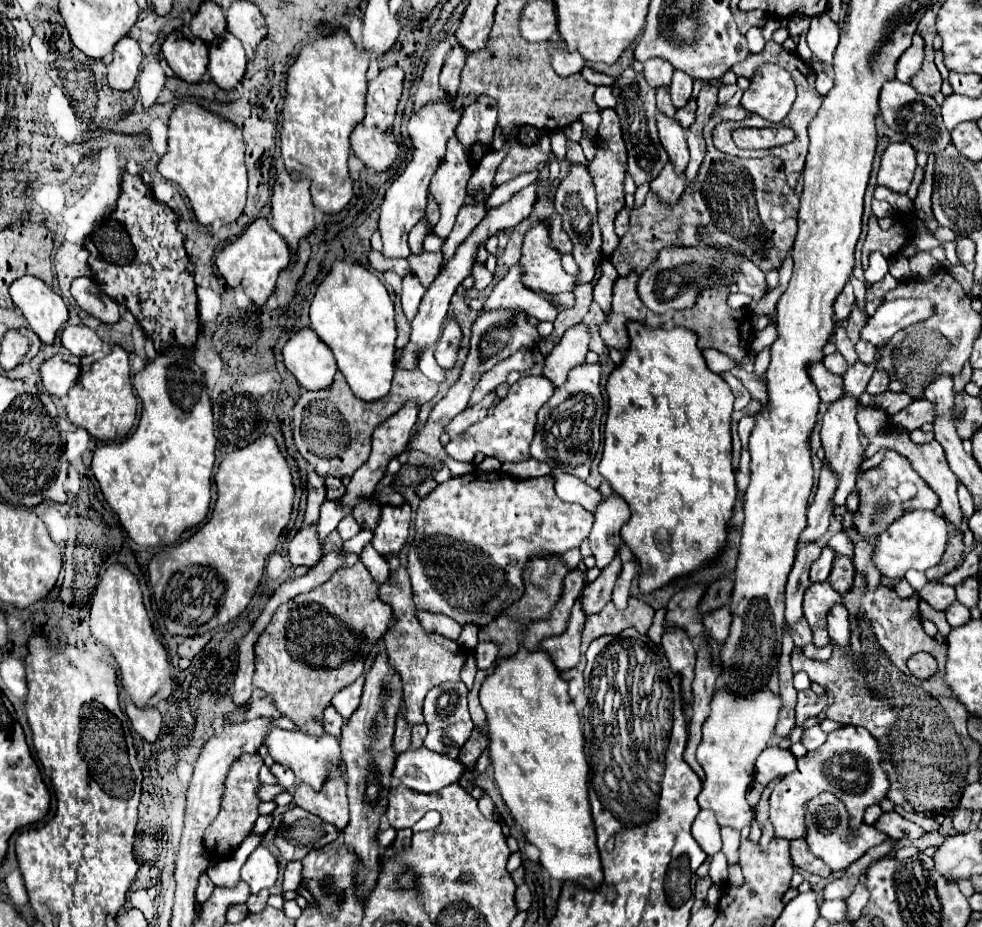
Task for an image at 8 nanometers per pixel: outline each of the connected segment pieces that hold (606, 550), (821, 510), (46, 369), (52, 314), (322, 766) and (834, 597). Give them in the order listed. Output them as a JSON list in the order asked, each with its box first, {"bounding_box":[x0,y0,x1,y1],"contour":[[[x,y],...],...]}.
[{"bounding_box":[590,495,630,569],"contour":[[[610,495],[596,505],[594,527],[590,531],[590,547],[596,557],[596,567],[604,569],[616,555],[620,539],[620,529],[628,521],[630,509],[620,495]]]},{"bounding_box":[798,469,836,545],"contour":[[[822,469],[814,503],[808,507],[808,525],[806,525],[804,533],[800,535],[798,545],[818,541],[824,535],[824,531],[828,529],[830,517],[832,517],[832,503],[830,503],[832,491],[836,491],[836,477],[832,475],[832,471]]]},{"bounding_box":[40,353,80,397],"contour":[[[56,353],[40,365],[44,391],[54,397],[64,397],[80,375],[80,357],[70,353]]]},{"bounding_box":[10,275,68,345],"contour":[[[32,275],[16,279],[10,285],[10,295],[14,305],[28,319],[30,329],[42,339],[44,345],[52,345],[56,333],[68,321],[68,309],[62,297]]]},{"bounding_box":[262,727,342,791],"contour":[[[272,727],[268,731],[268,737],[262,743],[264,747],[268,747],[270,757],[284,765],[290,767],[294,771],[294,775],[312,785],[316,791],[322,787],[322,781],[326,779],[326,771],[330,765],[342,765],[342,757],[340,757],[340,739],[332,737],[332,735],[322,735],[322,737],[314,737],[314,735],[306,735],[302,731],[286,731],[286,729],[278,729]]]},{"bounding_box":[804,581,842,647],"contour":[[[826,581],[812,583],[804,593],[804,617],[812,629],[816,647],[826,647],[830,643],[826,631],[826,613],[836,603],[842,603],[842,597]]]}]

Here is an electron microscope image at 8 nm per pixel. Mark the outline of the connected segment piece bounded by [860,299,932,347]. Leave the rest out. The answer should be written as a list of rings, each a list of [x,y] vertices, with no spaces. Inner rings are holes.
[[[898,299],[878,307],[878,311],[860,329],[860,339],[872,345],[886,343],[896,331],[906,329],[932,315],[932,303],[922,299]]]

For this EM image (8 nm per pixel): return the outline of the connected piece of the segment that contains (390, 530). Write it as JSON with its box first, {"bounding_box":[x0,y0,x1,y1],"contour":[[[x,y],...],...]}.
{"bounding_box":[372,503,410,555],"contour":[[[404,503],[400,507],[394,505],[382,505],[382,517],[374,531],[372,547],[380,555],[398,553],[408,537],[408,525],[410,525],[410,505]]]}

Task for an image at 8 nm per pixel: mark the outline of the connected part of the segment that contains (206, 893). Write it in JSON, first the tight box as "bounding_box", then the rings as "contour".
{"bounding_box":[196,871,214,903],"contour":[[[204,871],[204,873],[200,875],[198,889],[196,889],[196,899],[198,899],[198,903],[204,903],[204,901],[206,901],[206,899],[212,895],[212,891],[214,891],[214,883],[210,881],[208,873]]]}

